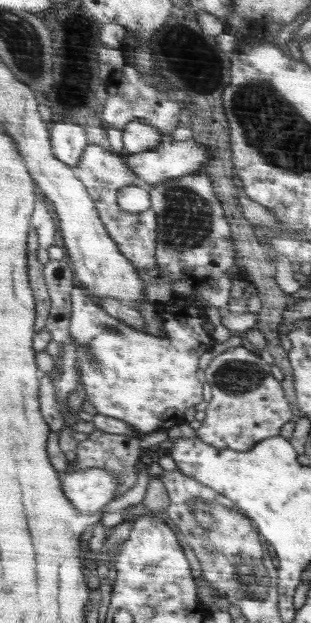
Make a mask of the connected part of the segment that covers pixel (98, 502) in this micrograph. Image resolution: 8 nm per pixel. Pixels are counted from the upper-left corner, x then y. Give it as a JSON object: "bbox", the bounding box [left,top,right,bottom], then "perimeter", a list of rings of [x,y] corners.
{"bbox":[58,467,118,515],"perimeter":[[[92,467],[83,471],[59,471],[58,476],[61,477],[62,489],[64,489],[66,496],[72,501],[74,507],[84,514],[90,515],[102,509],[108,502],[115,499],[114,492],[118,490],[118,475],[114,475],[108,469]]]}

